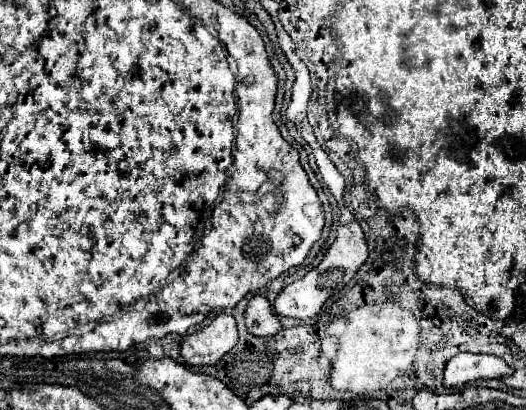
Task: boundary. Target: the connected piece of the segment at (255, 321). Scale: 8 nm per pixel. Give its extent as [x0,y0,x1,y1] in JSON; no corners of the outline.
[245,295,281,337]

